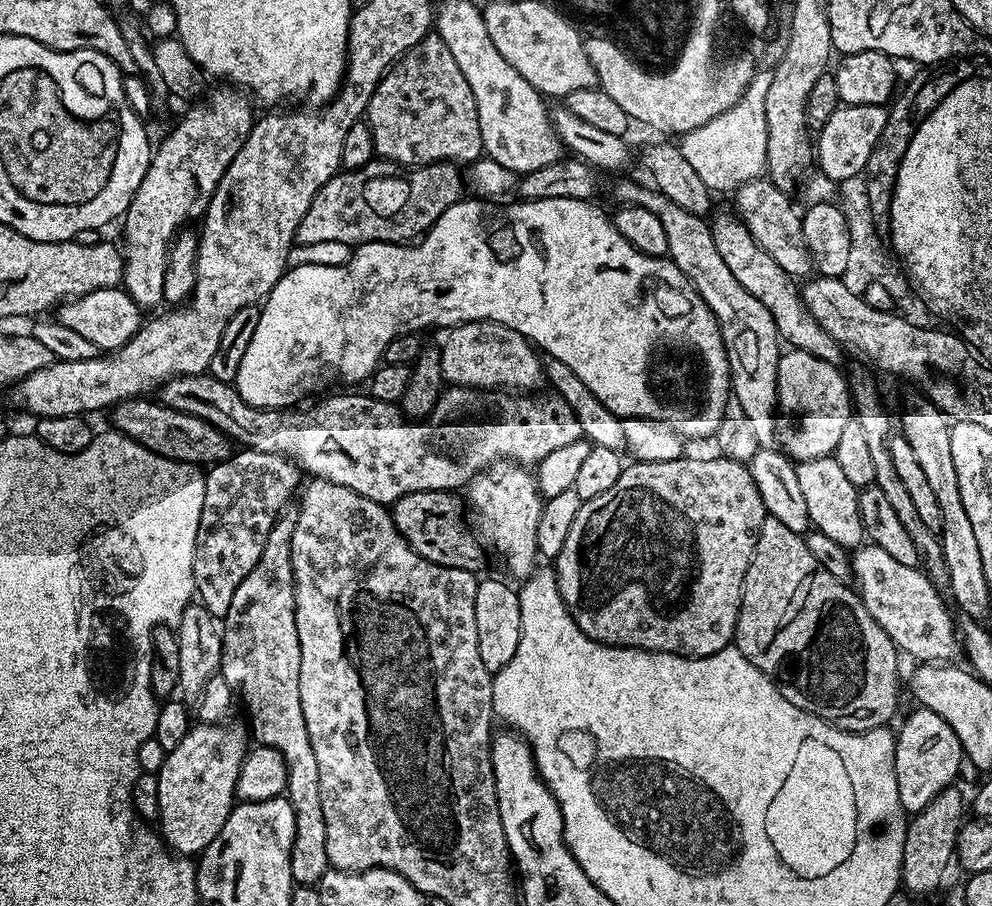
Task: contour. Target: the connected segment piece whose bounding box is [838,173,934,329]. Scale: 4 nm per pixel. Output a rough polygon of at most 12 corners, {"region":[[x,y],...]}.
{"region":[[865,173],[839,181],[850,231],[840,279],[861,296],[882,277],[898,314],[922,329],[934,322],[900,262],[883,246]]}

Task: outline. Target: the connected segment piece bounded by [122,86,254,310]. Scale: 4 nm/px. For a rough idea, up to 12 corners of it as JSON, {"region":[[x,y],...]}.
{"region":[[216,87],[155,145],[122,217],[122,284],[163,301],[168,250],[254,123]]}

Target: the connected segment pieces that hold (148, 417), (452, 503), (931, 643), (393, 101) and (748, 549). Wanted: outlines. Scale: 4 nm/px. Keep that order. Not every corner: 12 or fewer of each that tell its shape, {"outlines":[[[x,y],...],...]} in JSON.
{"outlines":[[[152,398],[115,405],[111,427],[180,464],[232,457],[222,430]],[[451,491],[411,492],[392,521],[422,558],[479,573],[485,549]],[[855,549],[860,601],[905,657],[952,662],[953,609],[919,567]],[[446,42],[380,79],[376,156],[464,166],[484,150],[474,94]],[[629,463],[554,558],[582,634],[733,643],[747,463]]]}

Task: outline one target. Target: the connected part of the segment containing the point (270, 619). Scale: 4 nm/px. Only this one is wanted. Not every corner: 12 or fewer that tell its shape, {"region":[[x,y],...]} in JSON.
{"region":[[296,512],[222,618],[219,675],[281,752],[293,885],[330,871],[294,610]]}

